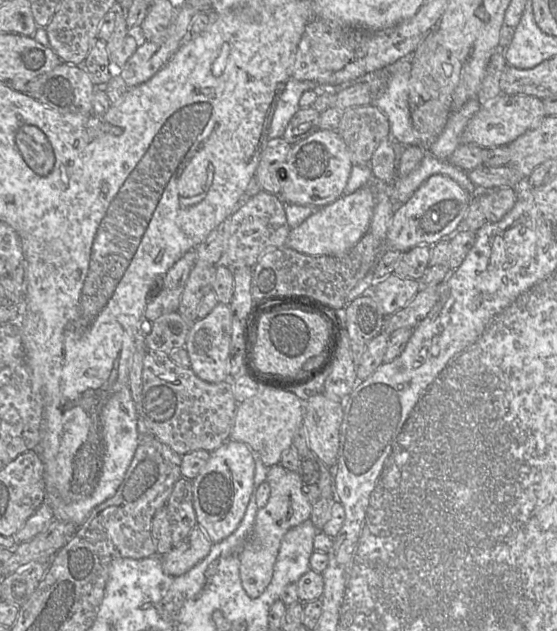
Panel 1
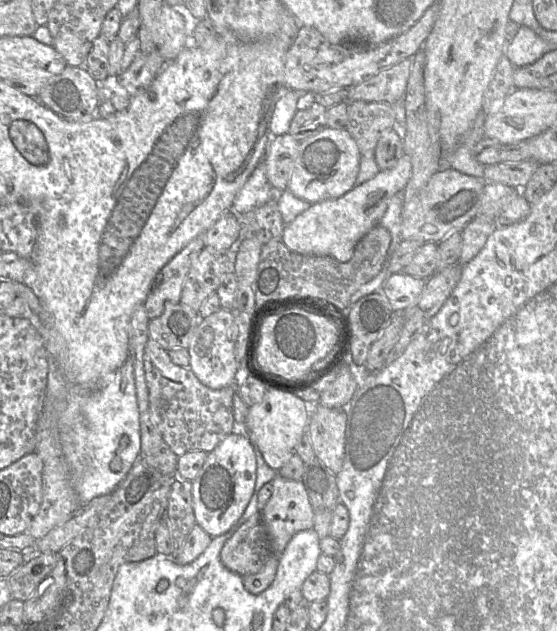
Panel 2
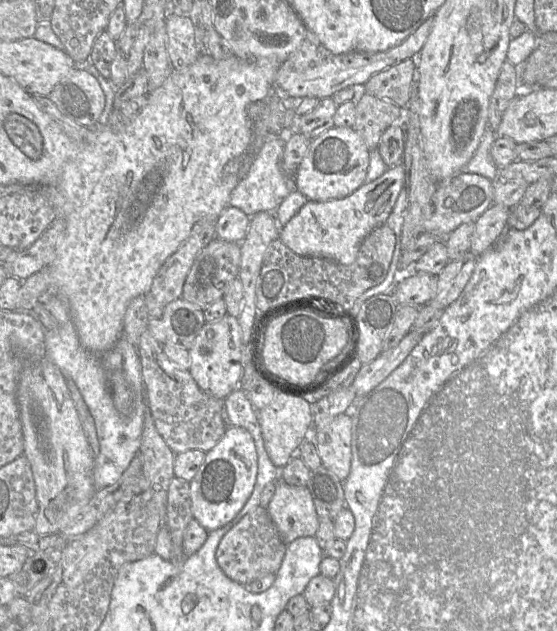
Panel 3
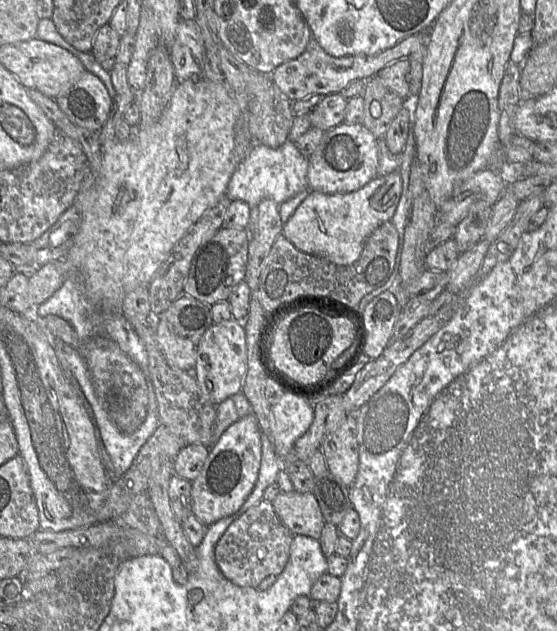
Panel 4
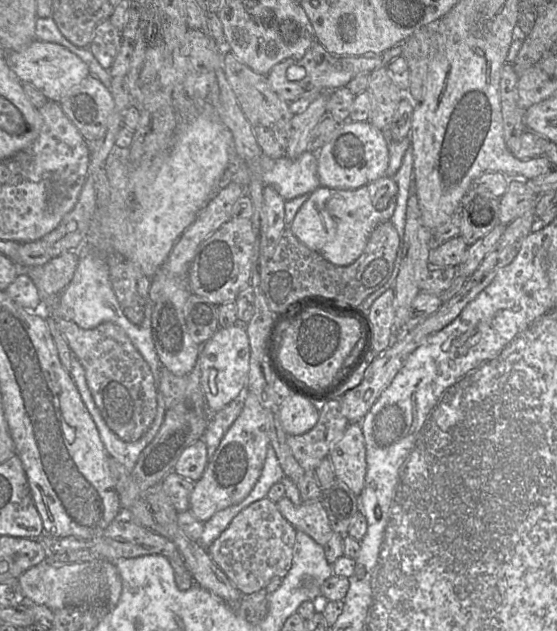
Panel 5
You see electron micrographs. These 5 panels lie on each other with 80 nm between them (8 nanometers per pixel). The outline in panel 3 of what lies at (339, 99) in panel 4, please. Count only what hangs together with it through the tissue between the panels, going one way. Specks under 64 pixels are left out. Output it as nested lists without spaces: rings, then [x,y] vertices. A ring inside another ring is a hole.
[[[332,97],[318,101],[316,107],[304,115],[300,115],[290,127],[292,133],[300,133],[309,139],[314,139],[323,132],[334,127],[334,115],[338,105]]]

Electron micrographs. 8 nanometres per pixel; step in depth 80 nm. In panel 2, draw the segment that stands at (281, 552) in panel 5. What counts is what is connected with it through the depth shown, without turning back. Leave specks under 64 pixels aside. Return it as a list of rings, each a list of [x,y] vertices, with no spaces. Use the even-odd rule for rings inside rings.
[[[260,511],[237,529],[220,552],[222,564],[240,576],[258,573],[271,556],[271,542]]]

